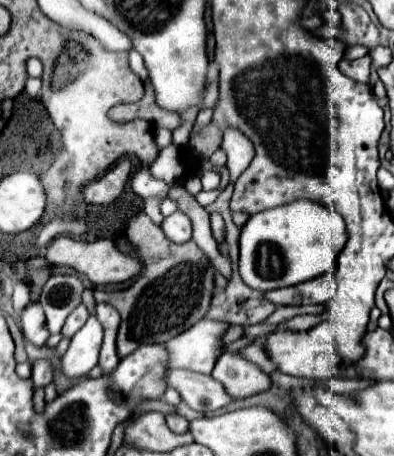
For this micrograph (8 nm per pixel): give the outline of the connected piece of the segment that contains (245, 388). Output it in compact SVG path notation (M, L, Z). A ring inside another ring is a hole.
M225 351L211 373L223 383L231 397L249 397L271 387L271 377L259 369L253 361L245 359L241 351Z

